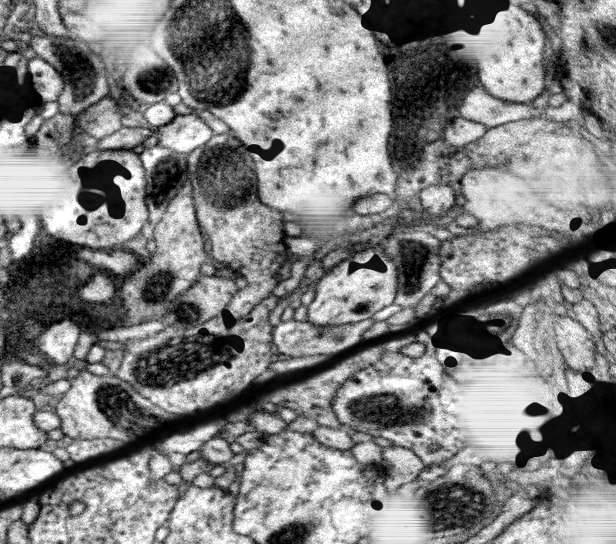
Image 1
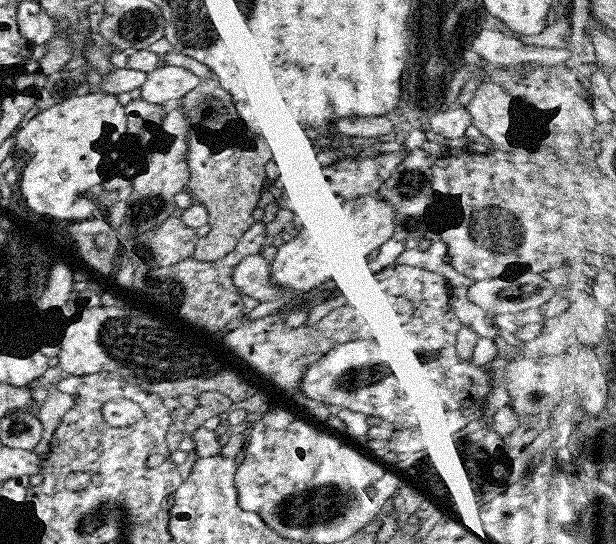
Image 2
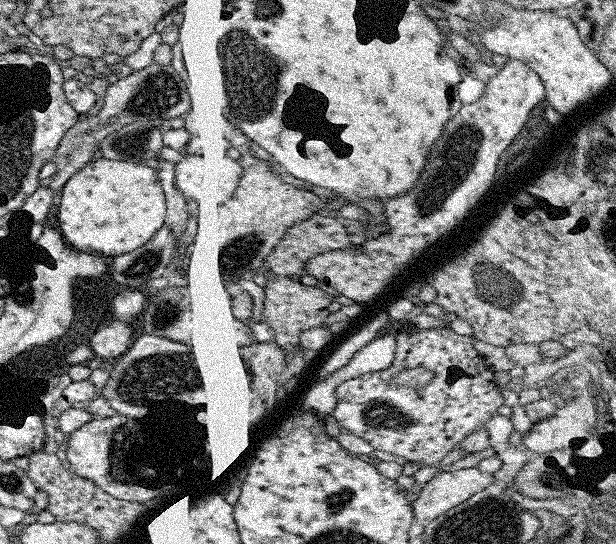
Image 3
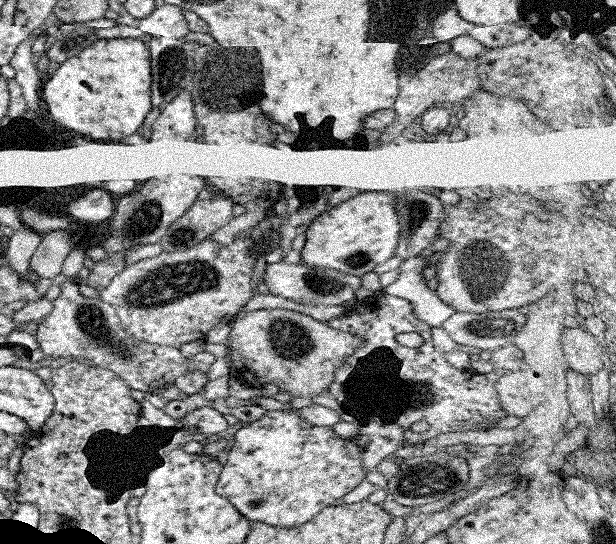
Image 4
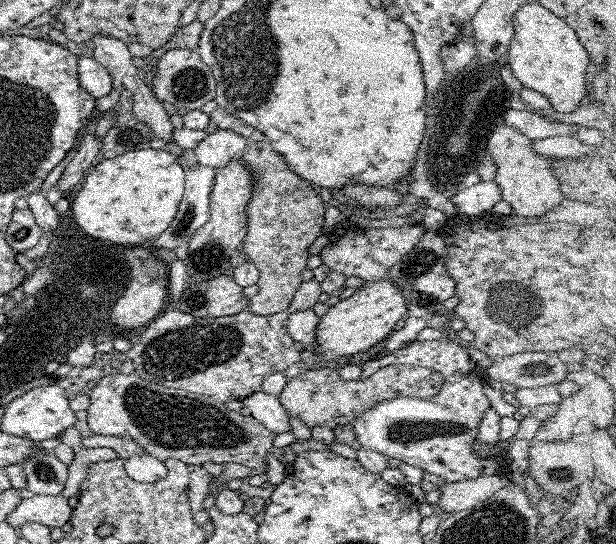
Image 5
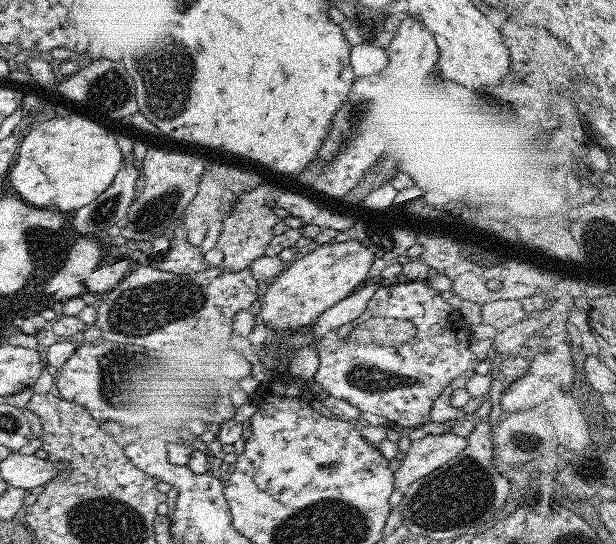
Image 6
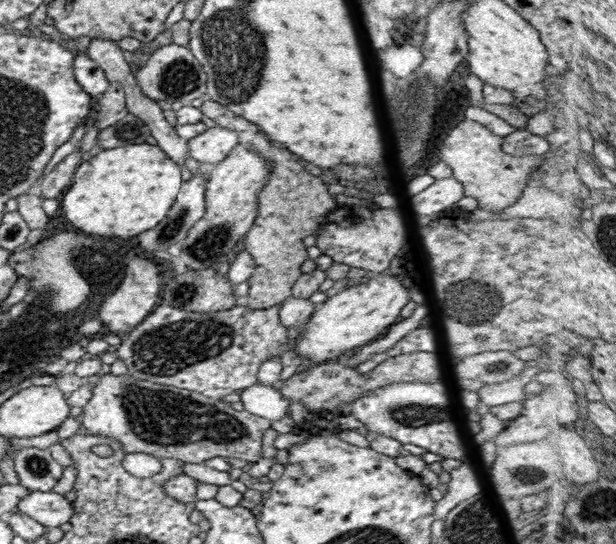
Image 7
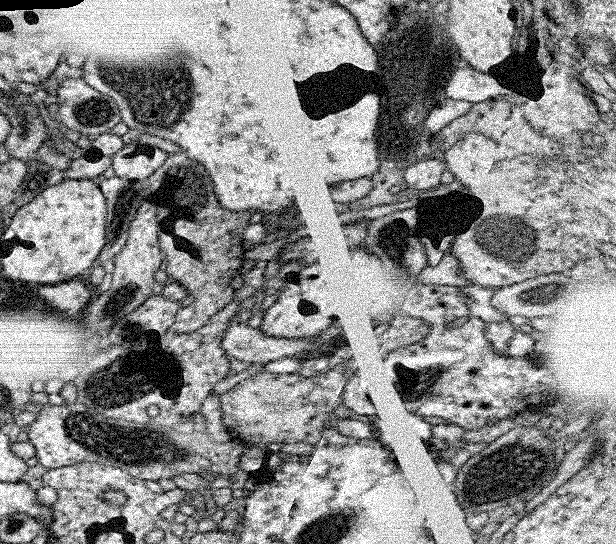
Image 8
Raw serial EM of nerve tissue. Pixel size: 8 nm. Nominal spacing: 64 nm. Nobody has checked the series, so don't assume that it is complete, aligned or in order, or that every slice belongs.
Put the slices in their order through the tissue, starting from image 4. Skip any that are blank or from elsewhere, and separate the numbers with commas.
4, 1, 8, 2, 5, 7, 6, 3

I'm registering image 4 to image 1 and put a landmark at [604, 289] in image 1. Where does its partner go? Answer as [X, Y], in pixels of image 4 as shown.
[614, 305]

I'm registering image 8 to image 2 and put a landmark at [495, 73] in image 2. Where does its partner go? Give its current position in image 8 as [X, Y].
[474, 112]

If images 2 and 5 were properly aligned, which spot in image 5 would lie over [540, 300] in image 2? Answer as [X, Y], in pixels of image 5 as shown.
[555, 381]

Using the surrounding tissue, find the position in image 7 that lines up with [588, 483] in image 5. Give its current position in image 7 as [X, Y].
[559, 480]

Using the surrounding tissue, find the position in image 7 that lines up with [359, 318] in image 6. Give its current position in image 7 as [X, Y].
[394, 356]

